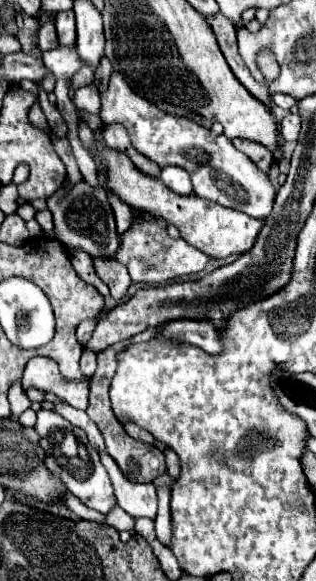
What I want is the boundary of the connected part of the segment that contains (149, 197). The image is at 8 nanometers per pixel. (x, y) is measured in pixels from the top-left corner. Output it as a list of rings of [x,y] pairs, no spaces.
[[[96,142],[96,150],[104,158],[104,162],[108,164],[106,178],[108,178],[108,186],[112,188],[114,194],[118,194],[132,208],[150,212],[158,218],[164,218],[168,224],[174,224],[180,230],[182,238],[190,246],[202,250],[206,256],[226,258],[232,254],[244,254],[254,246],[256,236],[264,224],[262,220],[250,218],[248,214],[242,214],[238,210],[218,206],[210,200],[202,200],[194,194],[192,196],[178,196],[178,194],[166,190],[166,186],[160,182],[160,178],[140,174],[124,154],[120,154],[100,142]]]

